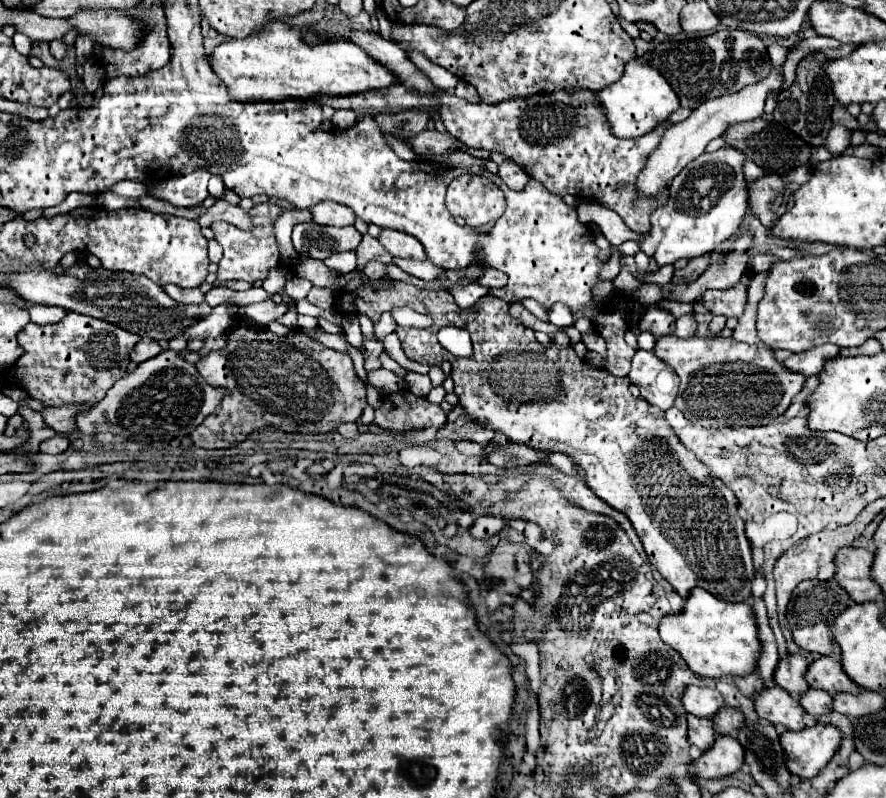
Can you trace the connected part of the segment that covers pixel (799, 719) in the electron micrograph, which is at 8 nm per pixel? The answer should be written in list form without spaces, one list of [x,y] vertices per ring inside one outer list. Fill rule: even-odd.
[[[779,686],[763,688],[755,698],[755,710],[759,718],[769,720],[771,724],[781,724],[787,730],[803,730],[805,722],[805,710],[799,706],[799,700],[795,700],[789,692],[785,692]]]

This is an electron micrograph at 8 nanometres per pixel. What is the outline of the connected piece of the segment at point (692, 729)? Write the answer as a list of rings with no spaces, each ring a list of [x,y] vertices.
[[[687,714],[687,722],[689,722],[689,742],[703,752],[709,750],[711,744],[715,742],[713,722],[709,718],[697,718],[691,714]]]

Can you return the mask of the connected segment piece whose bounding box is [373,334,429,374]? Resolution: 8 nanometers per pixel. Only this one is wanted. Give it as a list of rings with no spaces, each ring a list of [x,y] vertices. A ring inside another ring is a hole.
[[[389,334],[389,336],[385,336],[385,338],[377,338],[377,336],[373,336],[373,338],[375,338],[377,342],[381,342],[383,348],[385,348],[385,352],[387,352],[395,362],[399,362],[405,370],[413,370],[413,372],[421,372],[421,374],[427,374],[427,372],[429,372],[429,366],[427,366],[427,364],[413,362],[413,360],[409,360],[409,358],[405,356],[397,334]]]

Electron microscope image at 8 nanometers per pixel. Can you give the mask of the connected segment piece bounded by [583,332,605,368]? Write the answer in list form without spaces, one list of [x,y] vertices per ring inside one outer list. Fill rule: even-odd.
[[[597,332],[585,334],[585,336],[583,336],[583,342],[585,342],[585,346],[587,346],[587,348],[591,348],[593,352],[601,354],[601,358],[603,358],[601,368],[603,368],[603,366],[605,366],[605,342],[601,340],[601,336],[597,336]]]

